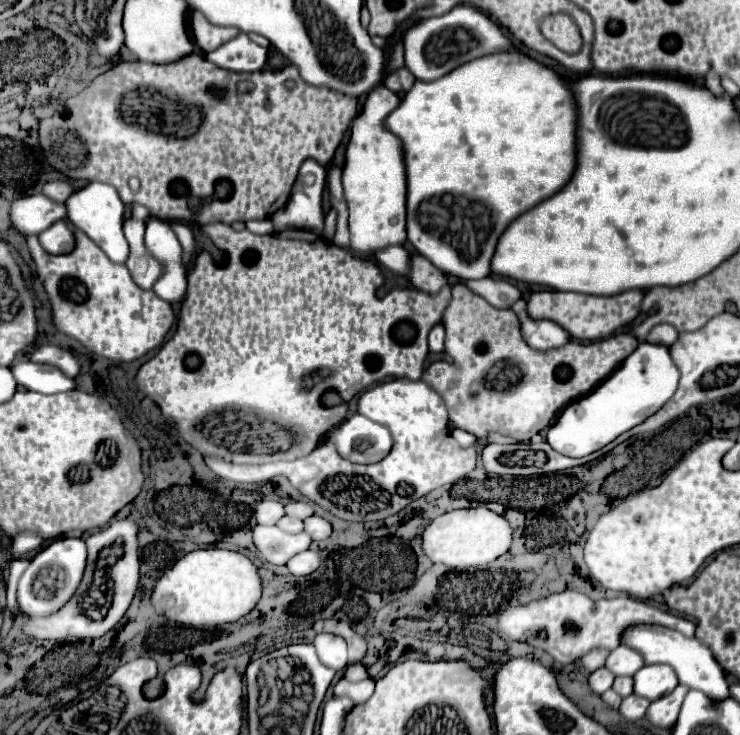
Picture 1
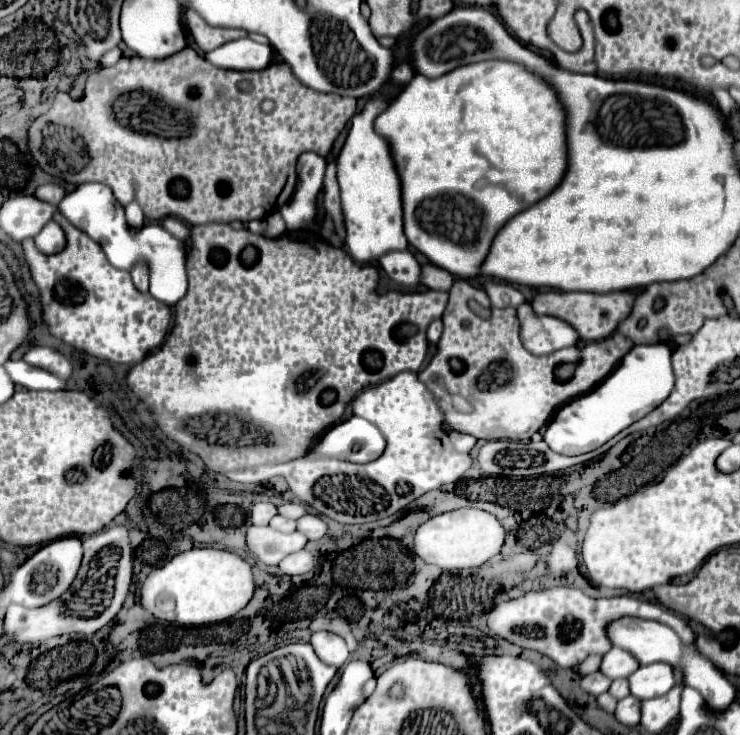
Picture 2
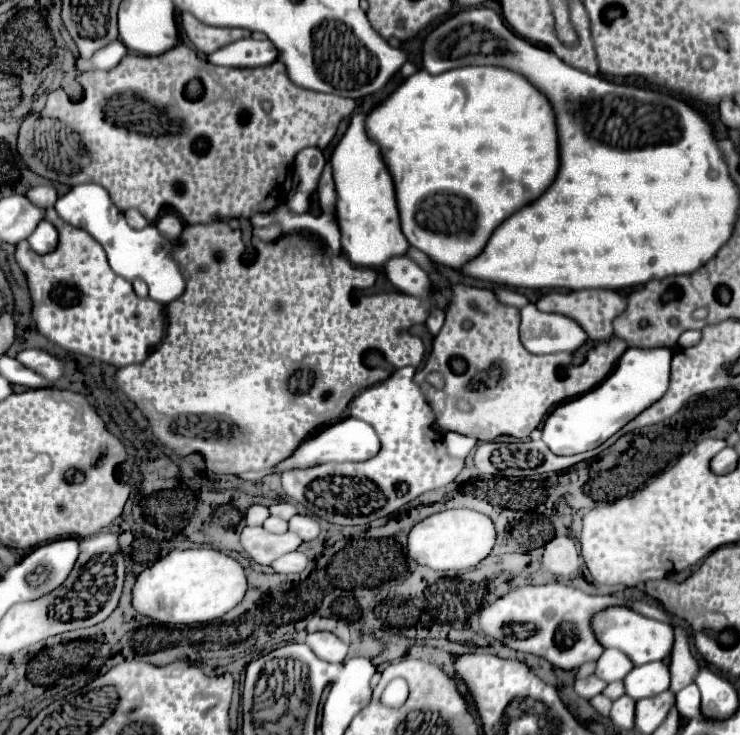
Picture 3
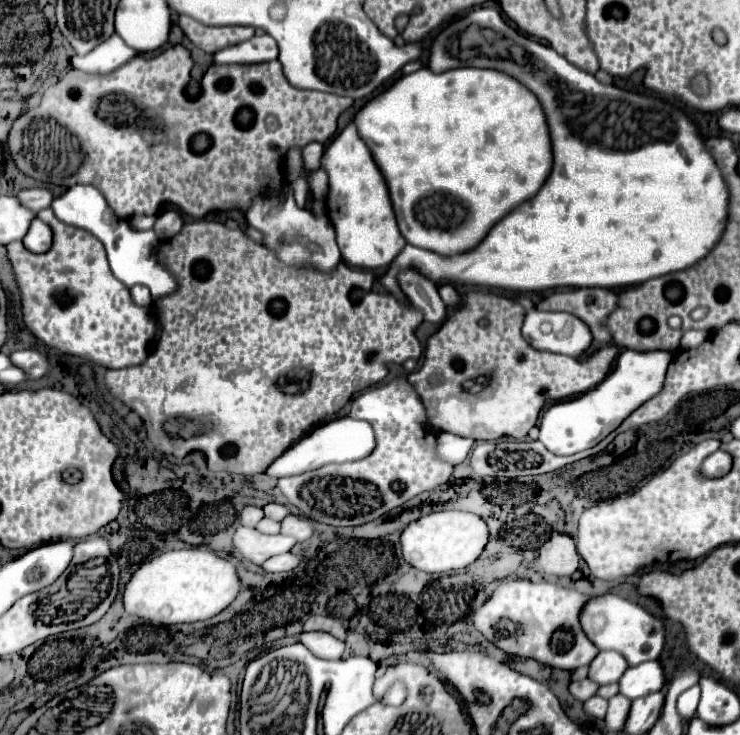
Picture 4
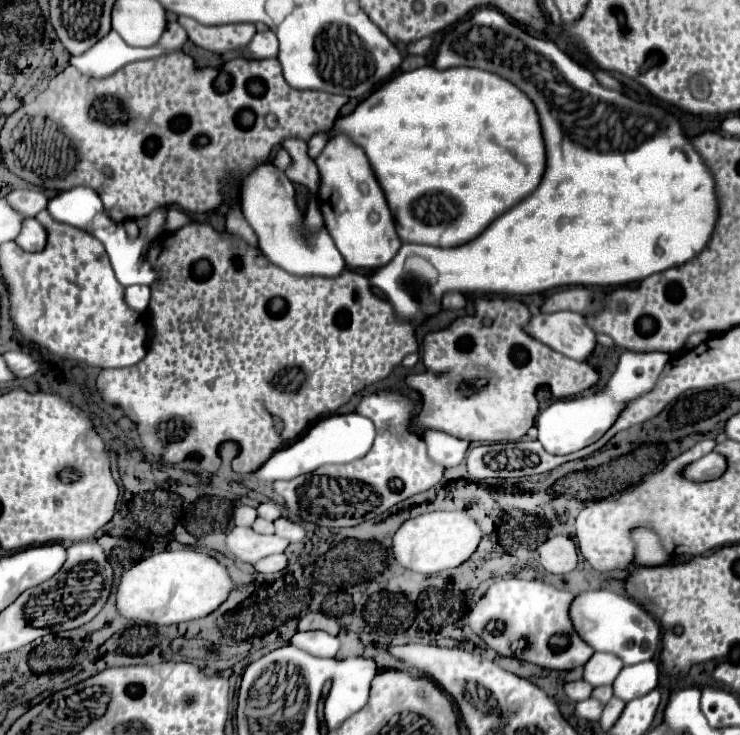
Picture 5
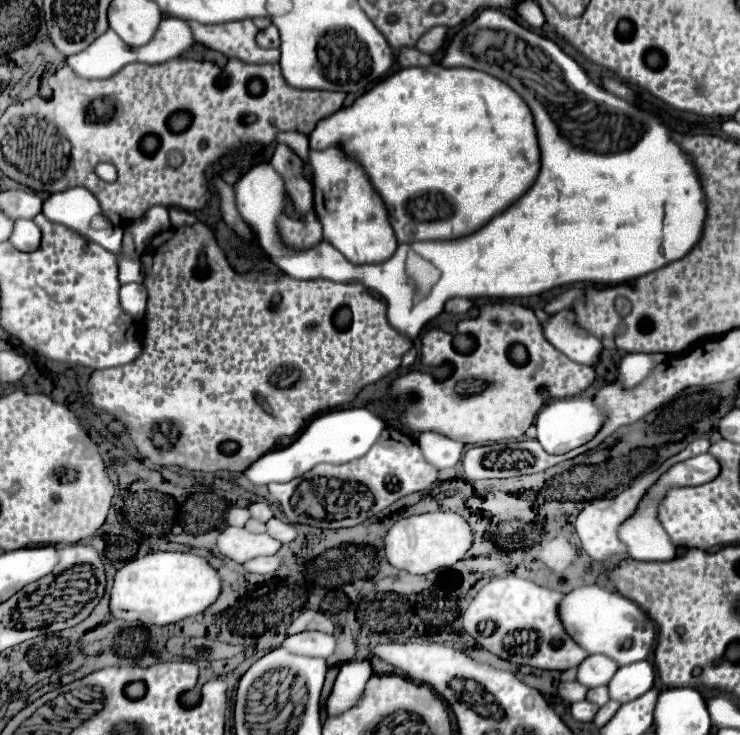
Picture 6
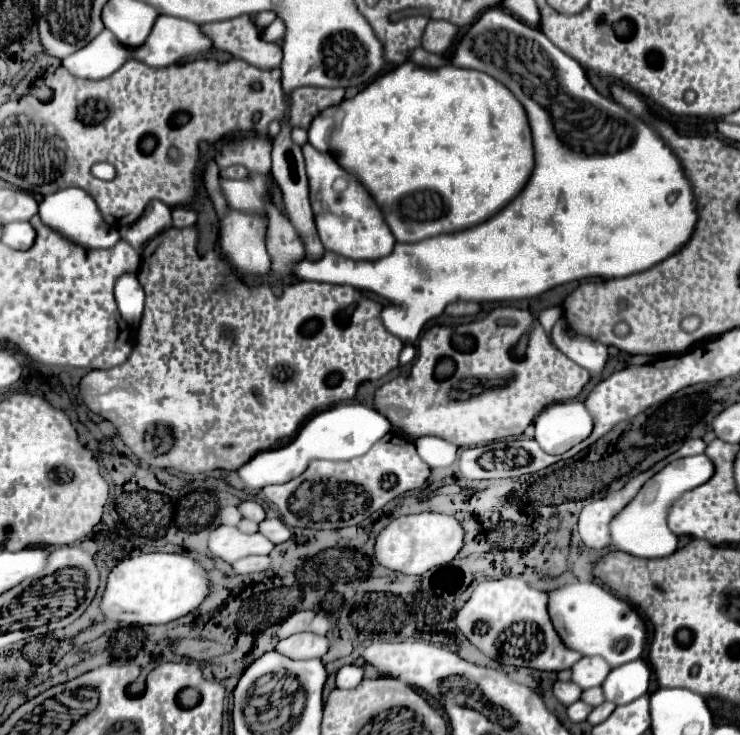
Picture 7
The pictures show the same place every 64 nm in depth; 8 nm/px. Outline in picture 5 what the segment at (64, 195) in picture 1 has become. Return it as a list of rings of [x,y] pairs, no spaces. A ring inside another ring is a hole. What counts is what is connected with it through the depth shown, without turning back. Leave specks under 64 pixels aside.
[[[28,188],[28,190],[14,190],[8,196],[8,202],[12,204],[14,210],[22,212],[26,218],[36,216],[40,210],[44,210],[48,206],[48,196],[44,190],[40,188]]]

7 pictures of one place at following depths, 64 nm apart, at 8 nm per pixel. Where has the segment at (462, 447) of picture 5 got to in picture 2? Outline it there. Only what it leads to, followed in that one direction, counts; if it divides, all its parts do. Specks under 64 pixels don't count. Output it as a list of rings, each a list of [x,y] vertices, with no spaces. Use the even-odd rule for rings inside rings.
[[[452,432],[452,442],[454,442],[458,452],[470,452],[476,444],[476,438],[468,436],[468,434],[462,434],[462,432]]]

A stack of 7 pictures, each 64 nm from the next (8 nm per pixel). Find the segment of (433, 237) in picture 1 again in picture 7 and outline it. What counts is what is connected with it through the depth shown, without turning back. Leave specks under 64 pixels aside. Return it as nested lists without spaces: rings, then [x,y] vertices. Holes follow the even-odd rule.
[[[404,62],[396,66],[392,72],[380,76],[376,82],[372,82],[368,88],[358,92],[354,98],[344,100],[340,106],[332,106],[324,110],[320,116],[314,118],[310,130],[308,130],[308,142],[322,152],[332,152],[336,160],[354,176],[362,180],[362,184],[368,188],[368,192],[378,202],[380,210],[384,212],[384,218],[398,242],[420,242],[424,238],[440,236],[440,234],[452,234],[458,230],[472,228],[476,224],[486,222],[490,216],[500,212],[518,192],[526,186],[526,180],[530,178],[530,172],[534,168],[534,146],[530,140],[530,124],[526,110],[518,102],[518,98],[498,80],[492,76],[478,72],[478,70],[466,70],[456,66],[442,66],[442,68],[420,68],[414,62]]]

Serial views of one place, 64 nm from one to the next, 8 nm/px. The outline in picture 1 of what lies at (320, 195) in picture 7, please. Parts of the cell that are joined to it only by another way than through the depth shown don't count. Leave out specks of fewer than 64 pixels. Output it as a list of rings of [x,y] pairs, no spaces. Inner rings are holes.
[[[382,84],[368,94],[362,112],[354,118],[346,164],[342,170],[344,196],[350,210],[350,248],[356,254],[374,254],[392,244],[406,244],[406,164],[402,142],[386,130],[386,116],[396,110],[400,96]]]

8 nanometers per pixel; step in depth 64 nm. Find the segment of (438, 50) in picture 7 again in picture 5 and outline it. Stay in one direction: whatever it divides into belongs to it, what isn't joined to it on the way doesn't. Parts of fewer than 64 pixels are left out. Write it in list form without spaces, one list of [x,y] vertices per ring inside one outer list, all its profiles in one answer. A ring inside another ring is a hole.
[[[422,38],[418,42],[412,42],[408,48],[406,48],[406,54],[416,54],[416,56],[424,56],[432,46],[432,38]]]

